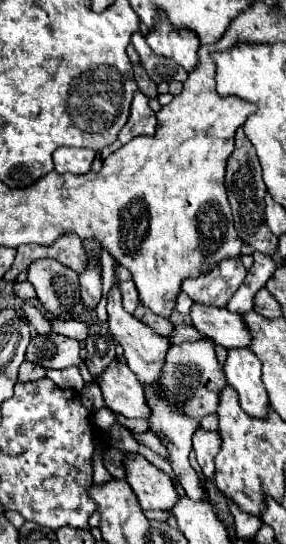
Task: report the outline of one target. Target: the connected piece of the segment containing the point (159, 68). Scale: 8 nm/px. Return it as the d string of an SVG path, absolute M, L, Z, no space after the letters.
M135 32L131 38L131 44L135 46L137 54L141 56L141 66L145 68L145 72L149 74L151 80L159 82L173 82L173 80L185 80L187 72L183 68L179 68L173 60L167 60L163 56L155 56L155 52L151 52L149 44L145 42L145 38L141 36L141 32Z

